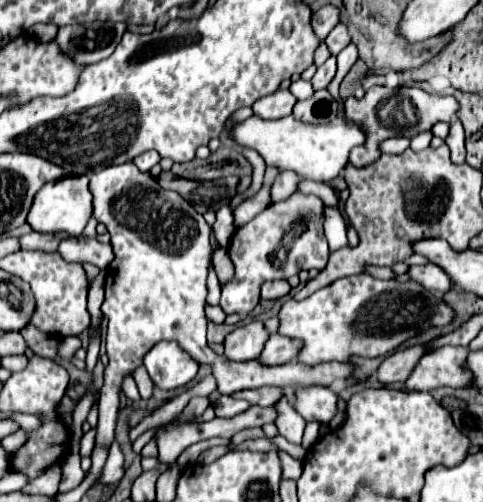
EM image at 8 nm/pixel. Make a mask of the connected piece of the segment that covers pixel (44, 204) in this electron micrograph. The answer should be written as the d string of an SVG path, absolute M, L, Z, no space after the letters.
M64 177L58 183L50 183L38 191L32 209L28 213L28 223L38 233L68 233L70 237L80 237L84 227L92 217L92 193L88 189L88 177Z

